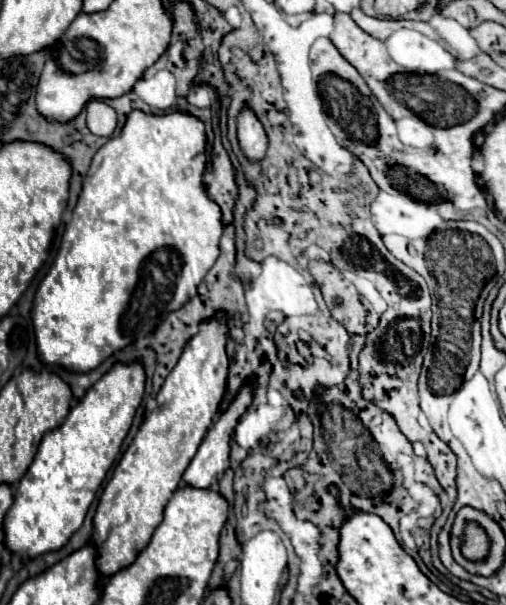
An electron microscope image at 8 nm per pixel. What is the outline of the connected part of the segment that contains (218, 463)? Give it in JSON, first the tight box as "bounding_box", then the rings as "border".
{"bounding_box":[184,379,254,487],"border":[[[248,379],[244,381],[244,385],[238,389],[238,393],[234,395],[232,403],[216,417],[216,421],[212,423],[212,427],[208,429],[202,445],[198,447],[194,459],[190,461],[186,473],[184,473],[184,483],[192,485],[192,487],[216,487],[218,481],[222,479],[224,471],[230,467],[230,439],[232,439],[232,433],[236,429],[236,423],[240,419],[240,415],[248,409],[248,405],[252,403],[254,399],[254,379]]]}

